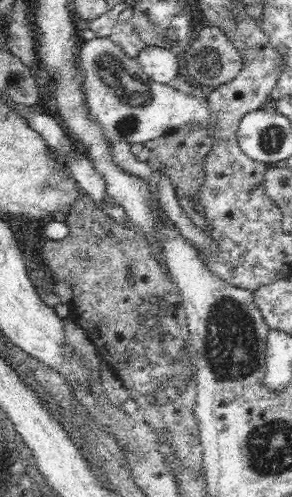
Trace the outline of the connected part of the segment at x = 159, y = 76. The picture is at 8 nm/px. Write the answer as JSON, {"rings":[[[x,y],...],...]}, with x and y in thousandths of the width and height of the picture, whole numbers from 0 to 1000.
{"rings":[[[497,91],[469,121],[490,137],[497,153],[572,169],[610,151],[610,143],[623,131],[613,115],[586,99]]]}

